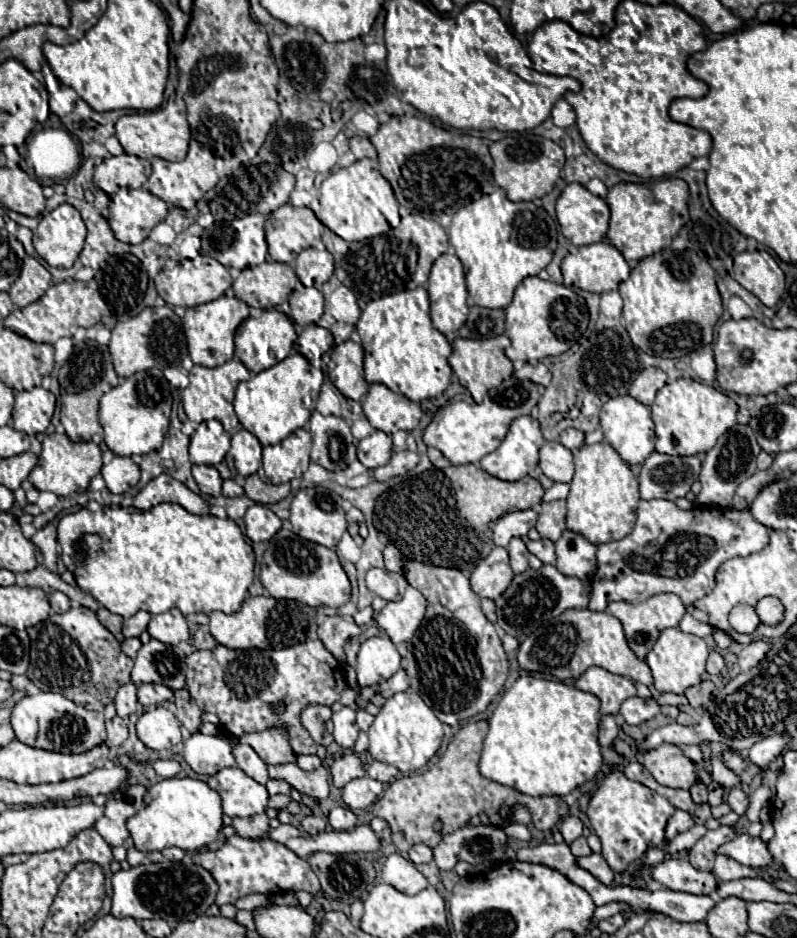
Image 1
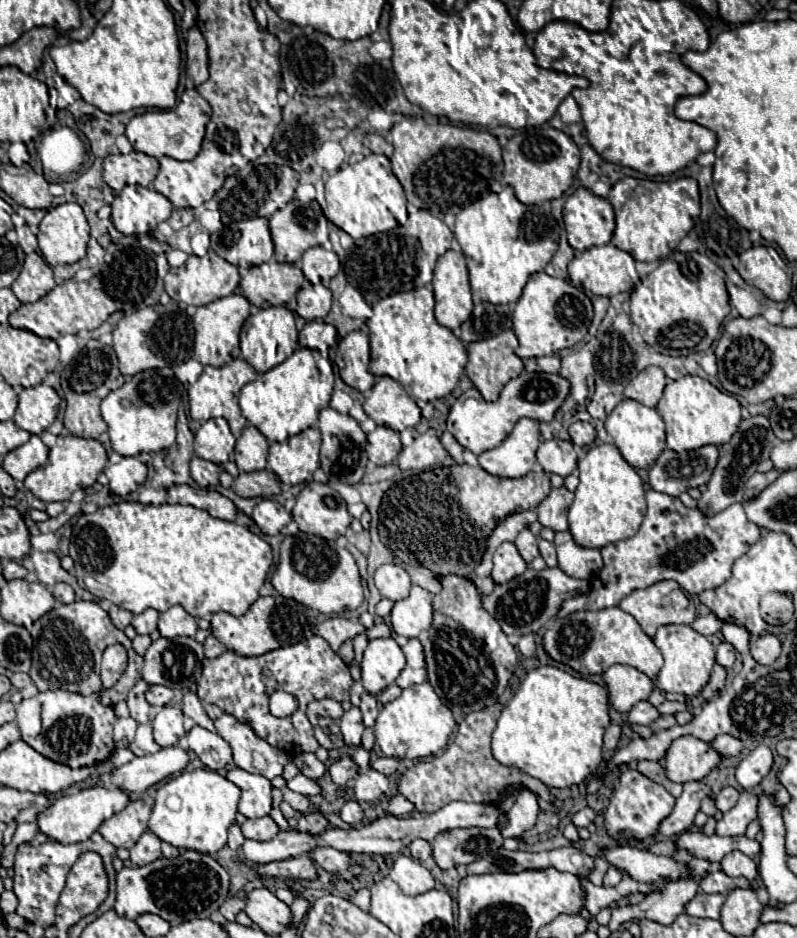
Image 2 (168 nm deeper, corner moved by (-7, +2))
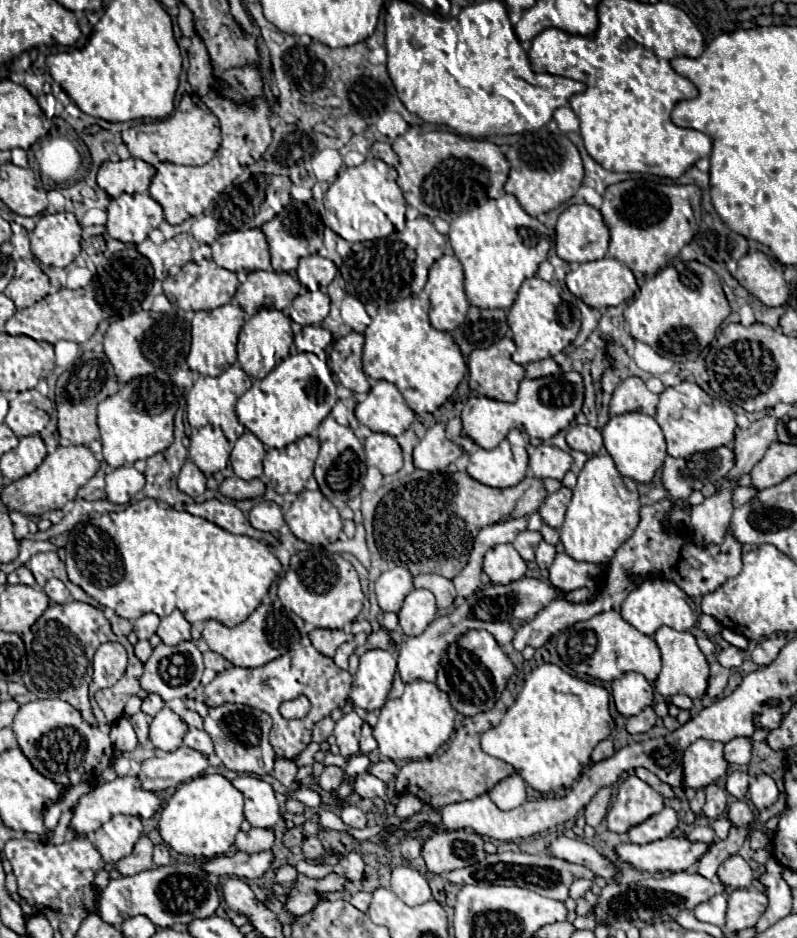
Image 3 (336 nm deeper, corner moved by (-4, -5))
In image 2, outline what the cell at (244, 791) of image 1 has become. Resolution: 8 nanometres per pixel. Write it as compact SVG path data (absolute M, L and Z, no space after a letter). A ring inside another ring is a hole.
M231 767L225 777L241 789L239 813L243 813L249 819L259 819L259 817L265 817L271 813L273 785L269 779L265 779L259 773L243 771L239 767Z

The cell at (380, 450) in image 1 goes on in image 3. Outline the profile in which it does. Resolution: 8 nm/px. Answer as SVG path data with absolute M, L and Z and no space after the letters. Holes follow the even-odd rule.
M372 434L366 438L364 448L366 448L366 464L376 466L384 476L396 474L402 468L402 454L394 436Z

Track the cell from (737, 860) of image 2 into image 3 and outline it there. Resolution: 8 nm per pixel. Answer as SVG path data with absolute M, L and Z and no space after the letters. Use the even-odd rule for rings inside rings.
M738 854L736 856L730 856L724 864L720 864L718 878L720 878L722 884L726 884L730 888L750 888L752 880L754 880L752 868Z

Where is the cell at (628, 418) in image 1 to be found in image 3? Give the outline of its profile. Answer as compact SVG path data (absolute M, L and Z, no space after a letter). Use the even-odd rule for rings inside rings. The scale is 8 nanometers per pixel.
M642 412L612 416L608 424L602 428L602 436L604 436L604 446L612 456L612 460L616 462L618 472L636 482L650 482L654 478L654 472L662 466L664 458L668 456L662 428L652 416L646 416Z

